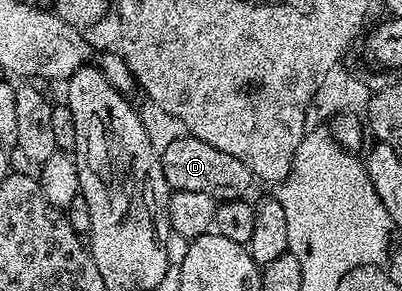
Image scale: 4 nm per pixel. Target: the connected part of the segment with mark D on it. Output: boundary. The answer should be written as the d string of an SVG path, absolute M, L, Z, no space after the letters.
M185 136L174 140L174 144L166 144L164 150L159 151L162 176L166 180L169 191L181 190L182 192L206 192L206 196L215 198L217 203L235 202L243 199L244 194L254 185L250 168L242 164L242 160L229 156L206 140L198 140Z

